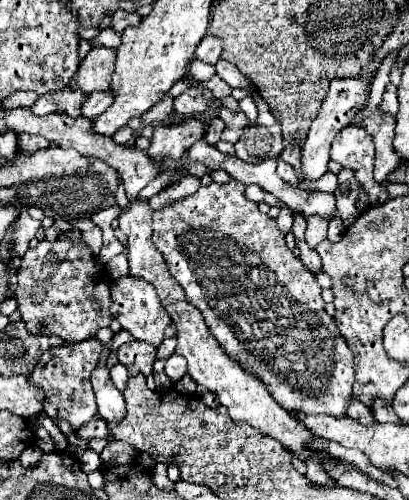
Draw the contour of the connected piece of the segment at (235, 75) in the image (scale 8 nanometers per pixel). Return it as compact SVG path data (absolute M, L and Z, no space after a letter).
M217 61L217 65L215 65L215 69L217 69L217 75L229 85L229 87L239 87L239 89L251 89L253 91L253 85L249 83L249 79L233 65L233 63L229 63L229 61Z

